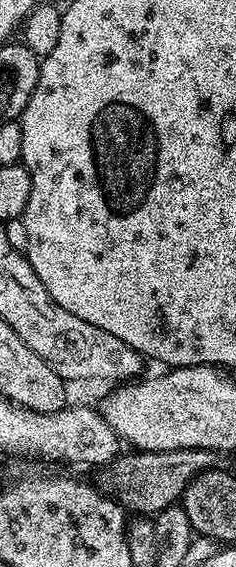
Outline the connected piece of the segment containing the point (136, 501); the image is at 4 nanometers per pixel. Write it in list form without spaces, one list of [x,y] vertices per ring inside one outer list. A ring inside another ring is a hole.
[[[172,449],[171,451],[139,451],[135,450],[134,455],[122,453],[107,465],[103,466],[97,473],[97,486],[112,499],[117,499],[127,512],[137,513],[142,517],[153,517],[164,509],[175,506],[181,500],[182,494],[186,492],[192,480],[200,473],[213,471],[219,466],[219,452],[208,449]]]

